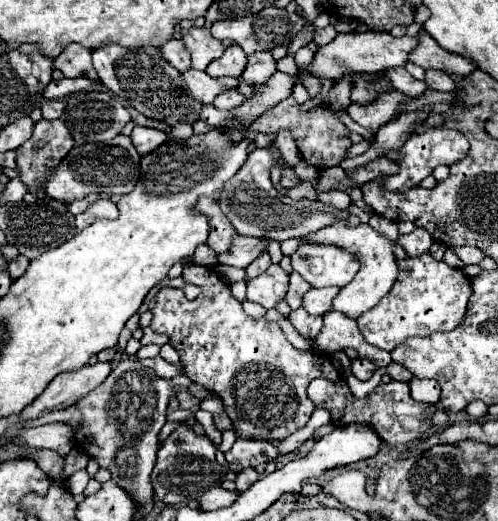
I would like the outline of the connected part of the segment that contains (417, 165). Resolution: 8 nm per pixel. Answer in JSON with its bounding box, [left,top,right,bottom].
[384,124,468,192]

